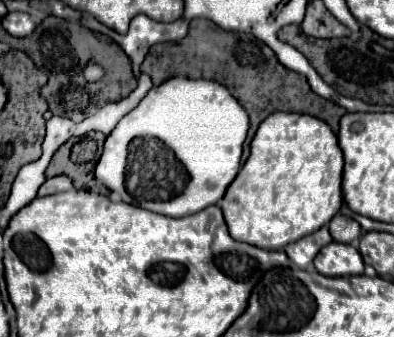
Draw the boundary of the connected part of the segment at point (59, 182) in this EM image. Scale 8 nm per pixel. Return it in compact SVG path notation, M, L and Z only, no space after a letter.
M59 175L59 177L53 177L53 179L47 179L41 189L39 189L39 195L53 195L53 193L59 193L59 191L69 191L73 187L73 181L65 175Z

